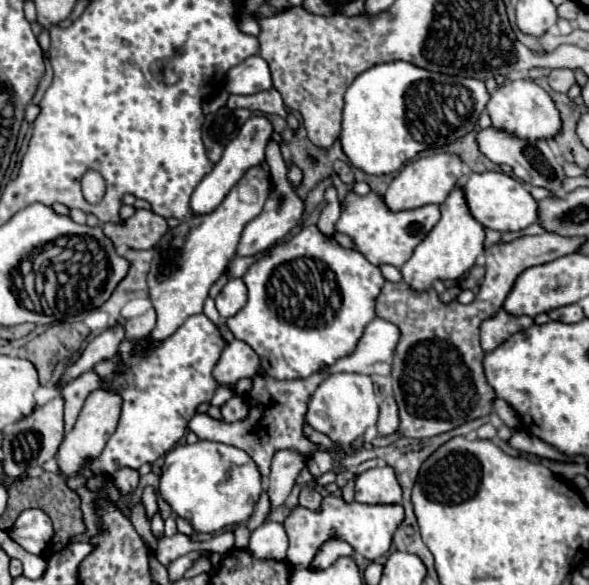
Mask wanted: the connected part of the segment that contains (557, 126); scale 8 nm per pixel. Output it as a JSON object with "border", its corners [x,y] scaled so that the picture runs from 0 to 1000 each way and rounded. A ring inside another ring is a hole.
{"border":[[[871,137],[847,147],[827,174],[827,191],[837,215],[851,215],[881,236],[939,236],[952,222],[952,198],[932,161],[905,137]]]}

